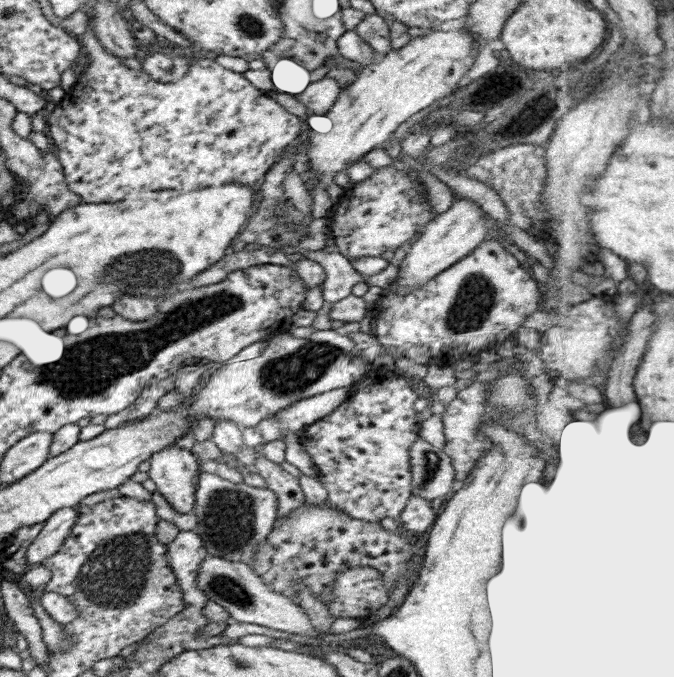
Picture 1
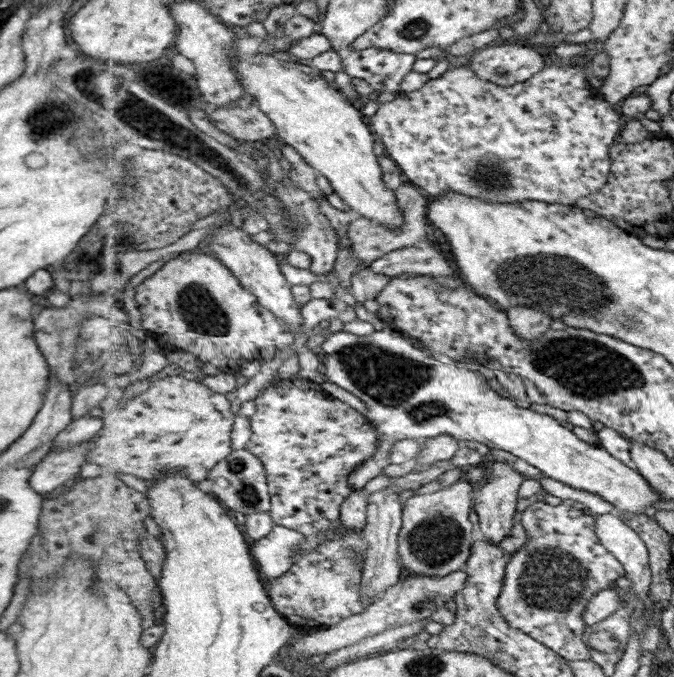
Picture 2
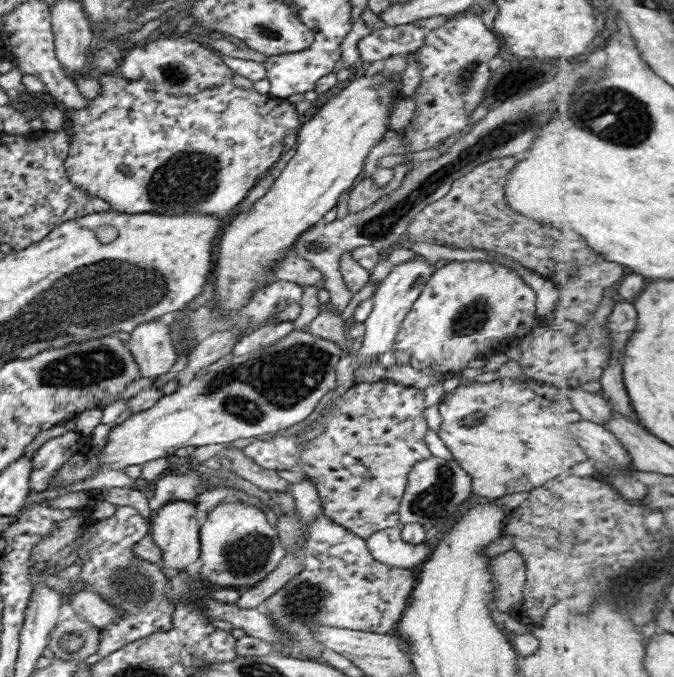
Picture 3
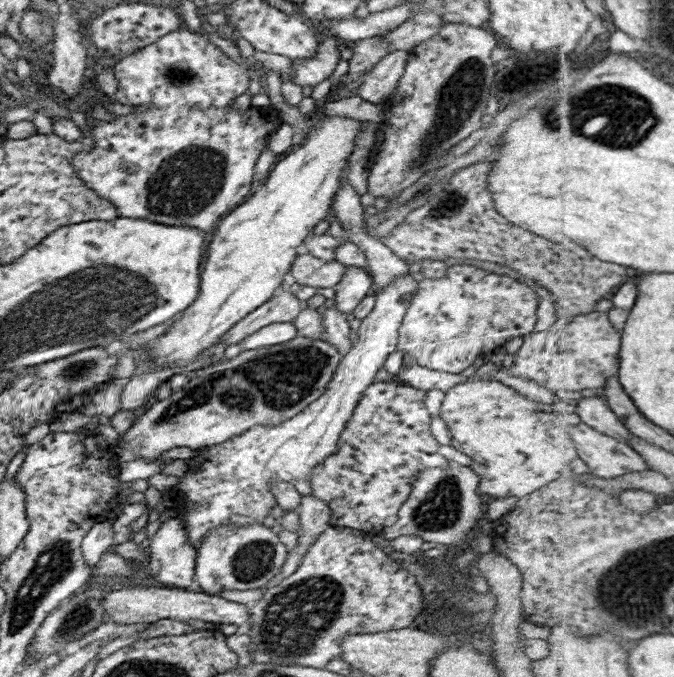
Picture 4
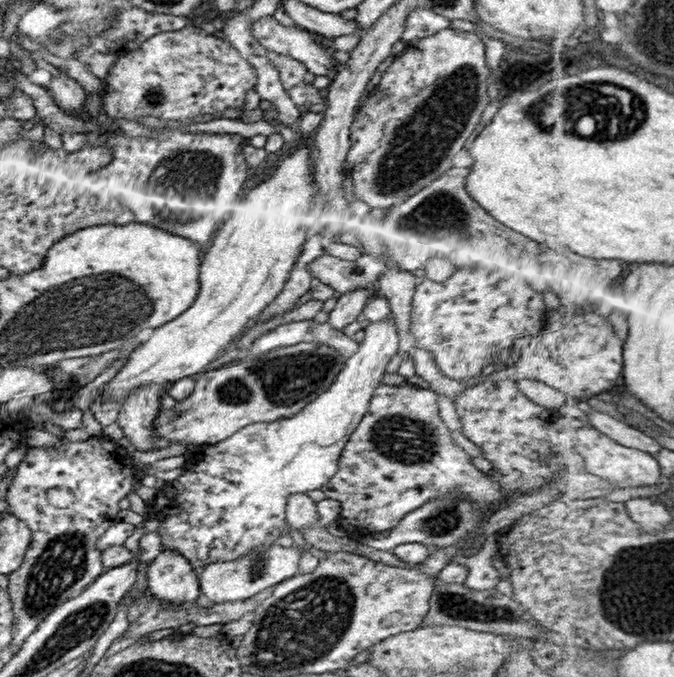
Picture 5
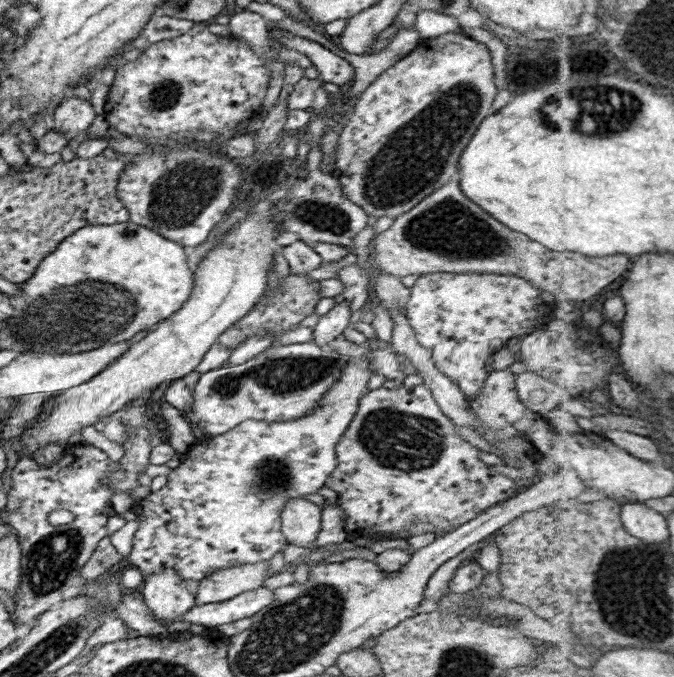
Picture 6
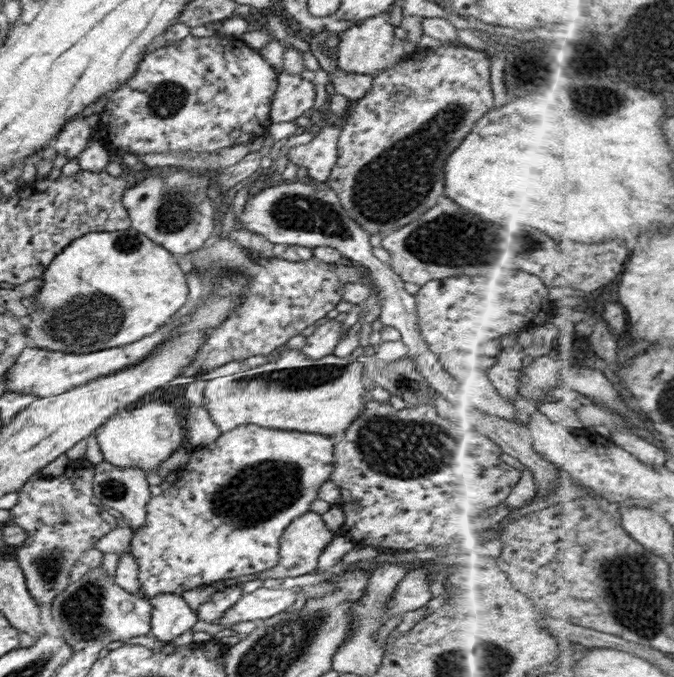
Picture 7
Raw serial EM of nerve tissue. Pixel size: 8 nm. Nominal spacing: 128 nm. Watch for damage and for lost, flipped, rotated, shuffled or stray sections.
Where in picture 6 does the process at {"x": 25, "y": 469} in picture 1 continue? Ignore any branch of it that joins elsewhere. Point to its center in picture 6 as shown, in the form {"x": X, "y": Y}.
{"x": 0, "y": 561}

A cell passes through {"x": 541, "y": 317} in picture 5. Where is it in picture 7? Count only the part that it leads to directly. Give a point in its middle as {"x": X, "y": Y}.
{"x": 461, "y": 318}

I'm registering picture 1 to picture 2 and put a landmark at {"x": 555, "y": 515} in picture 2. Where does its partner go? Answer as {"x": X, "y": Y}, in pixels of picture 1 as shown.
{"x": 118, "y": 515}

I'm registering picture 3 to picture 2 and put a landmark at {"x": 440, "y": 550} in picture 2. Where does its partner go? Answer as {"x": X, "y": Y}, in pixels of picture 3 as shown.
{"x": 233, "y": 550}

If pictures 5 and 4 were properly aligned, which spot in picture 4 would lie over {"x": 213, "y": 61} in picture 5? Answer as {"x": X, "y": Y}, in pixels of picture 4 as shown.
{"x": 218, "y": 62}

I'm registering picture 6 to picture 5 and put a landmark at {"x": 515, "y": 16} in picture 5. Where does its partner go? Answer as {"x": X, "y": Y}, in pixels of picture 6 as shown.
{"x": 520, "y": 17}

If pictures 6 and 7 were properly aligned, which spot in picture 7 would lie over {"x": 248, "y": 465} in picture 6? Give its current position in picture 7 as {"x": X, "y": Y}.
{"x": 247, "y": 470}

